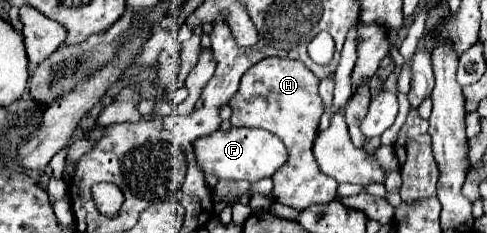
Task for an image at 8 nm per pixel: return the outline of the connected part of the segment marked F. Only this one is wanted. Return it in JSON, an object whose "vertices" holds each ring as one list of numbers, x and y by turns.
{"vertices":[[218,128,216,132,198,138,194,144,194,154,198,168,208,176,216,176,218,180,248,180,250,184,272,176,286,160,288,160,288,150,284,142,260,128,230,128,222,130]]}

